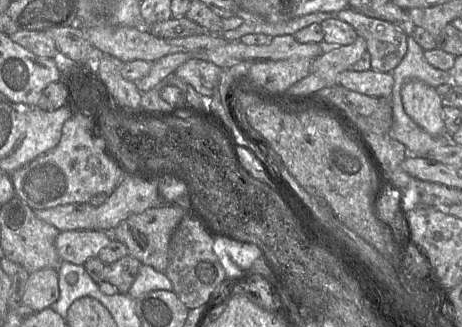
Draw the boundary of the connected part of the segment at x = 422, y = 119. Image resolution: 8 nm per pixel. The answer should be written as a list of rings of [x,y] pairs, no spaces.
[[[409,80],[401,89],[402,104],[409,117],[434,136],[445,135],[443,105],[436,88],[420,80]]]

